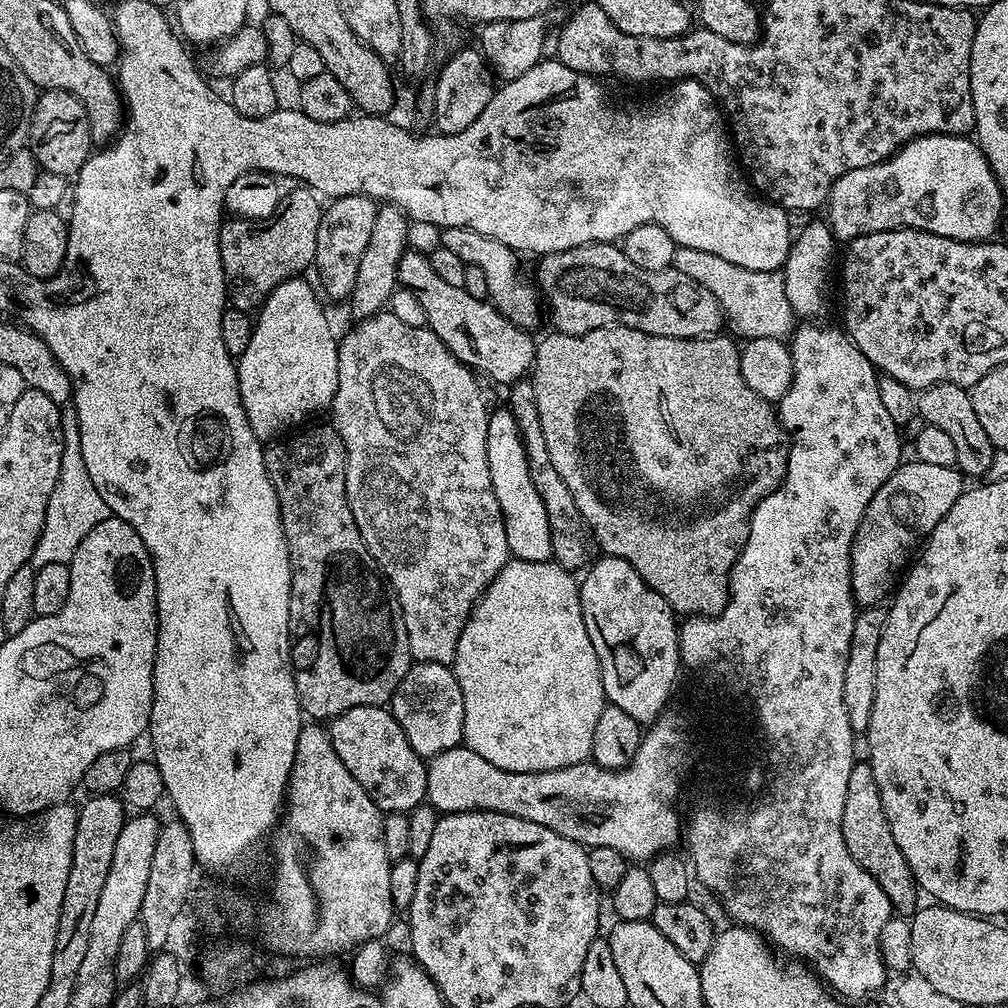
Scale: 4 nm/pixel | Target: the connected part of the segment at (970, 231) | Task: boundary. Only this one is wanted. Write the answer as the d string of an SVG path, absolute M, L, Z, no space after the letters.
M919 136L904 144L890 159L862 170L850 170L834 182L826 201L826 223L837 241L847 242L871 232L891 232L897 226L933 232L942 238L988 242L996 232L996 223L1004 212L1005 193L994 178L979 144L968 136Z

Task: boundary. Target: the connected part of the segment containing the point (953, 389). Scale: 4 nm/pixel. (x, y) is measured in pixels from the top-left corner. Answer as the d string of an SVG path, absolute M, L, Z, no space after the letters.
M935 384L923 389L915 397L915 401L917 413L924 419L924 423L938 426L938 430L943 430L954 442L956 467L961 473L968 478L971 476L987 477L994 449L990 438L986 438L986 430L982 430L982 422L978 422L978 414L974 414L969 389L959 388L957 384Z

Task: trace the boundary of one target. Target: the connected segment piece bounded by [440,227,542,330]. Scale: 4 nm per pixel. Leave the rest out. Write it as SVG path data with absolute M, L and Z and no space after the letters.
M448 227L440 231L440 247L453 251L465 265L477 265L486 277L488 297L491 303L508 321L525 330L534 330L540 316L542 320L542 302L536 286L528 279L518 276L517 255L512 248L496 239L488 239L477 231L464 227Z

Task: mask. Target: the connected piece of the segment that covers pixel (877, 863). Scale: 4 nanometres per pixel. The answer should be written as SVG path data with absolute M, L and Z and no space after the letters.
M867 762L853 763L850 770L850 782L846 785L846 802L842 806L842 838L846 842L846 850L850 850L850 858L882 886L886 898L890 898L893 913L911 917L918 907L918 885L906 858L902 858L902 850L898 850L898 842L894 842L894 834L890 834L890 822L886 822L886 814L882 810L882 798L878 794L878 786L874 782L874 770Z

